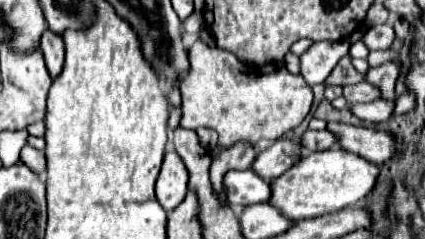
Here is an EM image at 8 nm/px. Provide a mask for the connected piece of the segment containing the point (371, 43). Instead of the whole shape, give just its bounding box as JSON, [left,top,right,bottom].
[363,25,395,51]

